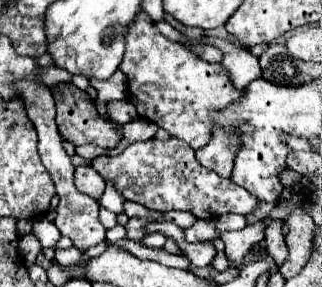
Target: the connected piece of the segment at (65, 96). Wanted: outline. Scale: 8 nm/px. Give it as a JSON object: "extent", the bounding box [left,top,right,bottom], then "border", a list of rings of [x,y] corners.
{"extent":[54,84,122,148],"border":[[[63,84],[61,85],[60,94],[56,92],[54,94],[56,98],[56,124],[58,124],[58,130],[62,134],[62,138],[66,142],[70,142],[72,146],[82,146],[82,144],[96,144],[100,148],[114,148],[118,144],[118,140],[122,138],[122,132],[116,124],[112,122],[106,122],[94,102],[90,100],[90,96],[86,92],[82,92],[73,84]]]}

